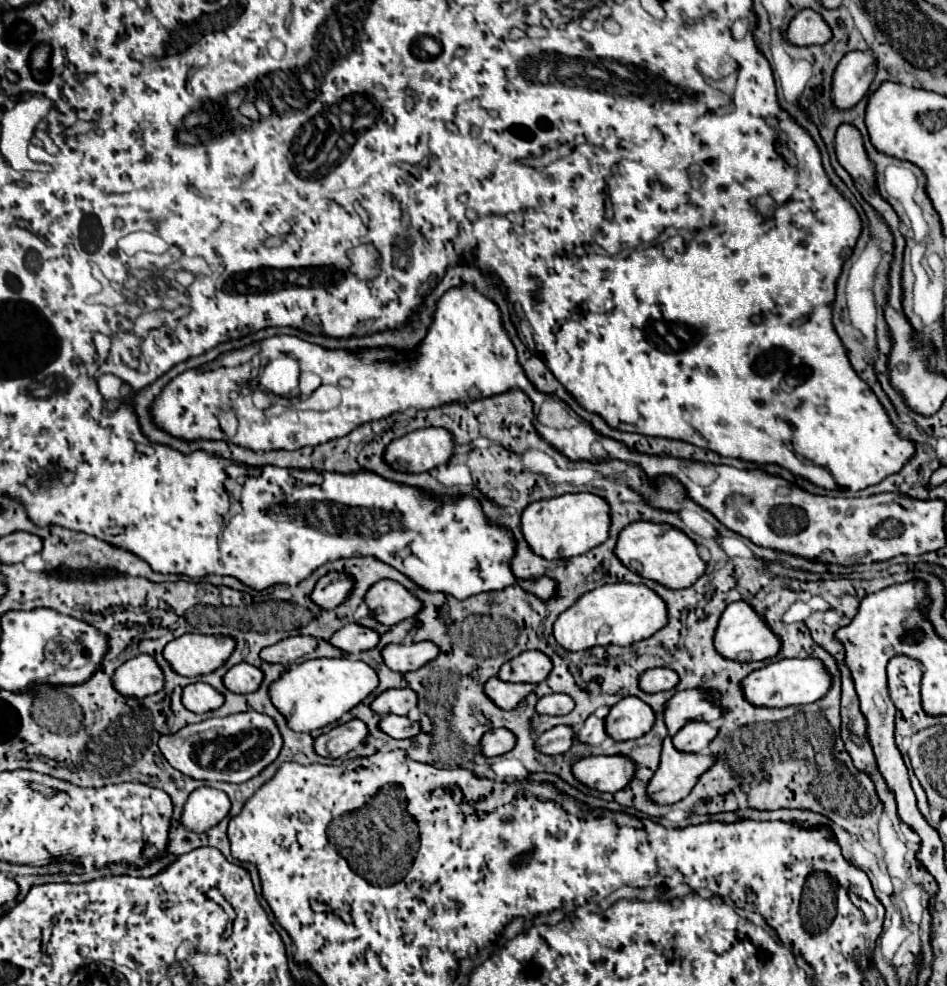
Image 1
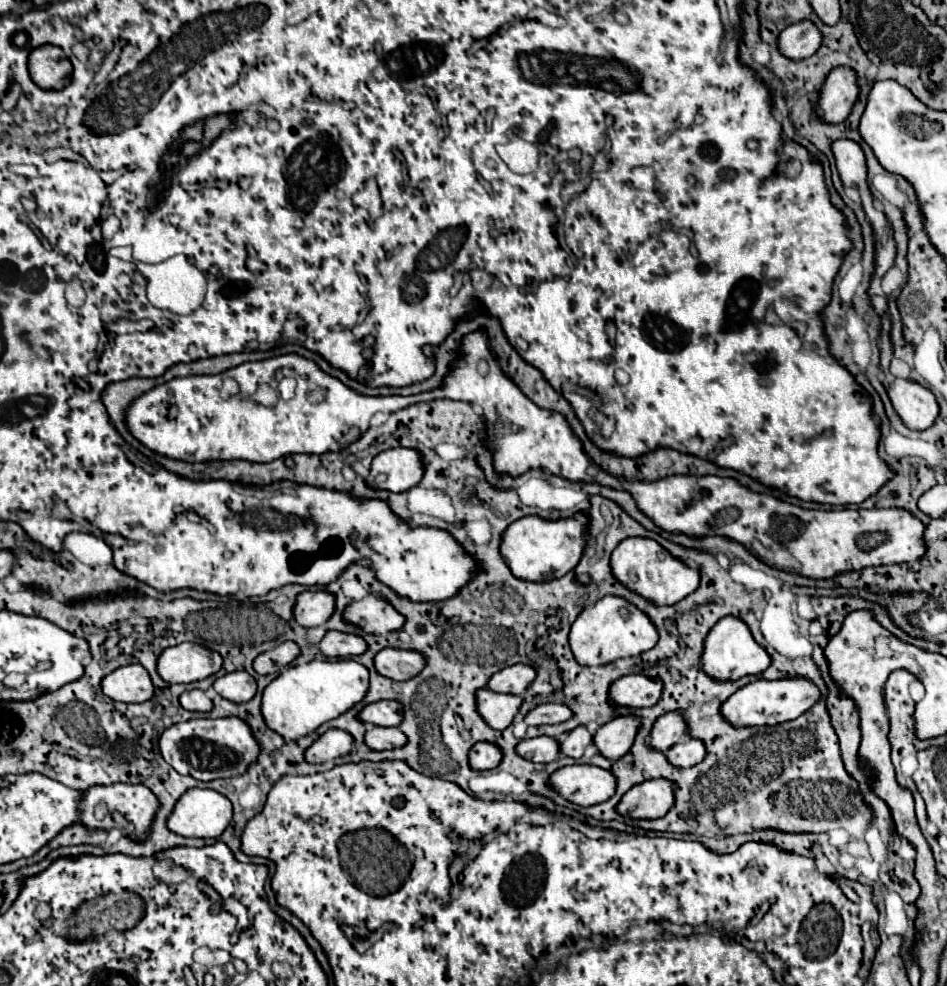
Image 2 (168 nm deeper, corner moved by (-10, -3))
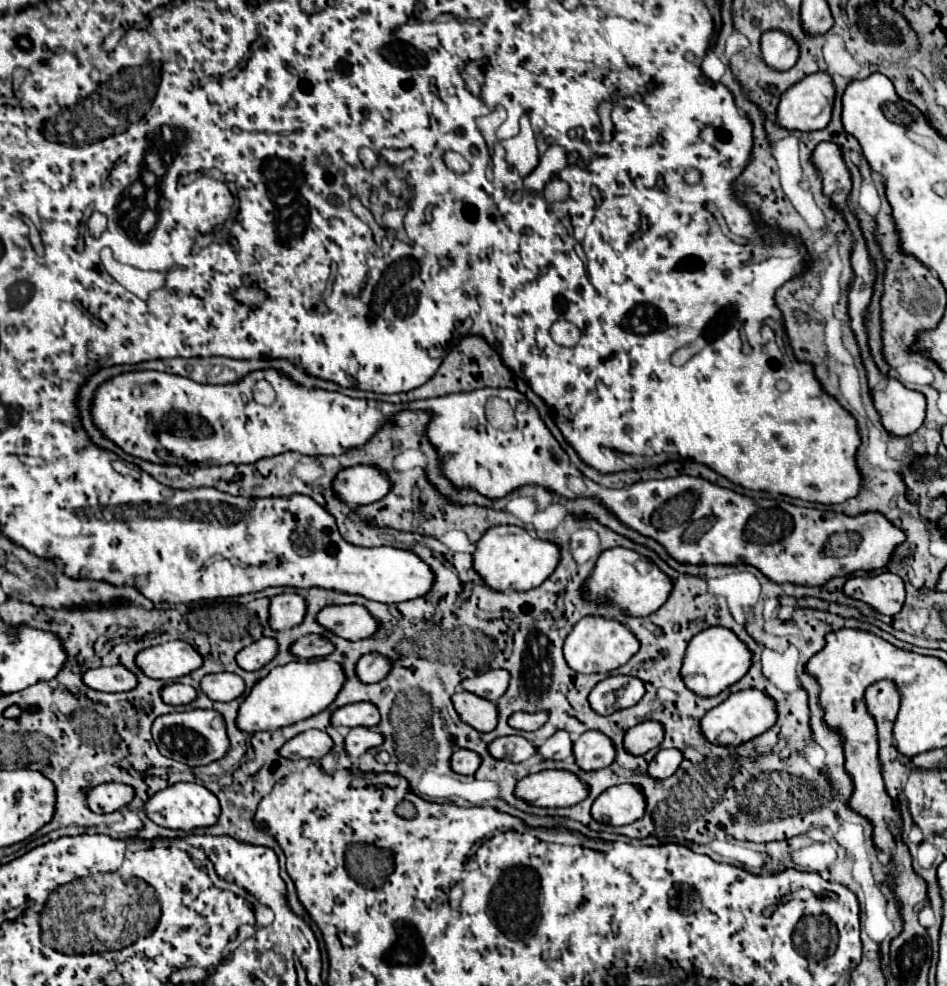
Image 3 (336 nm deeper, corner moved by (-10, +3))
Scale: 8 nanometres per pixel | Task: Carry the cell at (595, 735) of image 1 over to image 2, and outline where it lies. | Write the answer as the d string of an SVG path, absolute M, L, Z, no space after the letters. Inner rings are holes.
M586 726L574 728L570 734L562 740L562 754L568 754L572 758L580 758L586 750L586 746L594 744L594 734Z

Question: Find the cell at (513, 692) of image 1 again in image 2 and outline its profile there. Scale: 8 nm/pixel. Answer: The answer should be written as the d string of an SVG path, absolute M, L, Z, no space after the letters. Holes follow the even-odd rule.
M482 688L476 692L476 702L478 702L480 716L494 730L504 730L512 724L514 716L518 714L518 710L522 706L522 696L500 694L490 688Z

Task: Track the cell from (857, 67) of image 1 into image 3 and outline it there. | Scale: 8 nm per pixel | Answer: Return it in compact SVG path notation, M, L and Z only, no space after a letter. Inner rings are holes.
M826 72L806 76L780 98L776 108L778 126L786 130L812 132L828 126L834 106L834 86Z

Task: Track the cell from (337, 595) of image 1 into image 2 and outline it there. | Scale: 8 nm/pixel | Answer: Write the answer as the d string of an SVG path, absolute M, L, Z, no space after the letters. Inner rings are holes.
M306 590L298 596L294 618L300 626L320 626L336 610L336 596L328 590Z

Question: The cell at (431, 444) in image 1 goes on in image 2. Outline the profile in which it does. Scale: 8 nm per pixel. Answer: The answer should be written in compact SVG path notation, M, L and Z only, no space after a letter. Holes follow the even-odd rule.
M398 446L380 452L374 458L366 482L376 488L386 488L390 492L406 492L422 480L424 468L426 462L420 450Z

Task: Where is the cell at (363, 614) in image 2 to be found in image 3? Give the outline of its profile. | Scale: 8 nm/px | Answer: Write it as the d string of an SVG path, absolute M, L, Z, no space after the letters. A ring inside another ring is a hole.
M358 604L326 606L318 612L316 622L332 634L350 642L370 638L378 628L378 622L370 616L370 612Z

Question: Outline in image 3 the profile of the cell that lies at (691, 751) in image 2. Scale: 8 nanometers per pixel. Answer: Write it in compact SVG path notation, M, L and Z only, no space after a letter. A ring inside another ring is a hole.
M674 748L660 750L648 764L648 776L654 780L664 780L674 774L674 770L680 766L680 762L682 762L682 754L678 754L678 750L674 750Z

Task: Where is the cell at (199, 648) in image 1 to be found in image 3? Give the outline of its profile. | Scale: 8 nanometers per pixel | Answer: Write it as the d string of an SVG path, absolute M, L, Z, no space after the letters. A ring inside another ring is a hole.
M174 640L138 652L136 666L148 678L176 680L202 666L202 656L190 644L182 640Z

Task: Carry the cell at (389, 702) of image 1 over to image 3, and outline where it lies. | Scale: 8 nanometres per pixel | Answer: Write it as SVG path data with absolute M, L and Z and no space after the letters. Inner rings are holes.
M358 702L358 704L336 708L332 712L332 716L330 716L330 724L334 728L338 728L338 726L346 726L346 728L356 728L356 726L374 728L374 726L378 726L378 722L380 722L380 714L368 702Z

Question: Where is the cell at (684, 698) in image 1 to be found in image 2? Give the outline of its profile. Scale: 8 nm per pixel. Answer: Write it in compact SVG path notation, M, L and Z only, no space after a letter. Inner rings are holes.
M674 710L664 716L660 716L654 724L654 730L650 734L650 746L658 748L660 752L666 752L676 742L680 742L688 732L688 722L684 716L684 710Z

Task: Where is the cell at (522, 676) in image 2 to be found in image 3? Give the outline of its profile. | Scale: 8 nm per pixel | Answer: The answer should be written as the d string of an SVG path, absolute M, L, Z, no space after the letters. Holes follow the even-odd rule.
M488 670L484 674L476 674L472 678L462 680L462 688L484 700L496 702L506 692L508 678L510 676L506 674L506 670Z

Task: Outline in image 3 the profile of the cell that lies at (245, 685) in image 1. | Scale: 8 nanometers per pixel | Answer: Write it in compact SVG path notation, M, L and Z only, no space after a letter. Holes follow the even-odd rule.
M208 674L200 680L202 692L214 702L232 702L244 692L244 682L236 674Z

